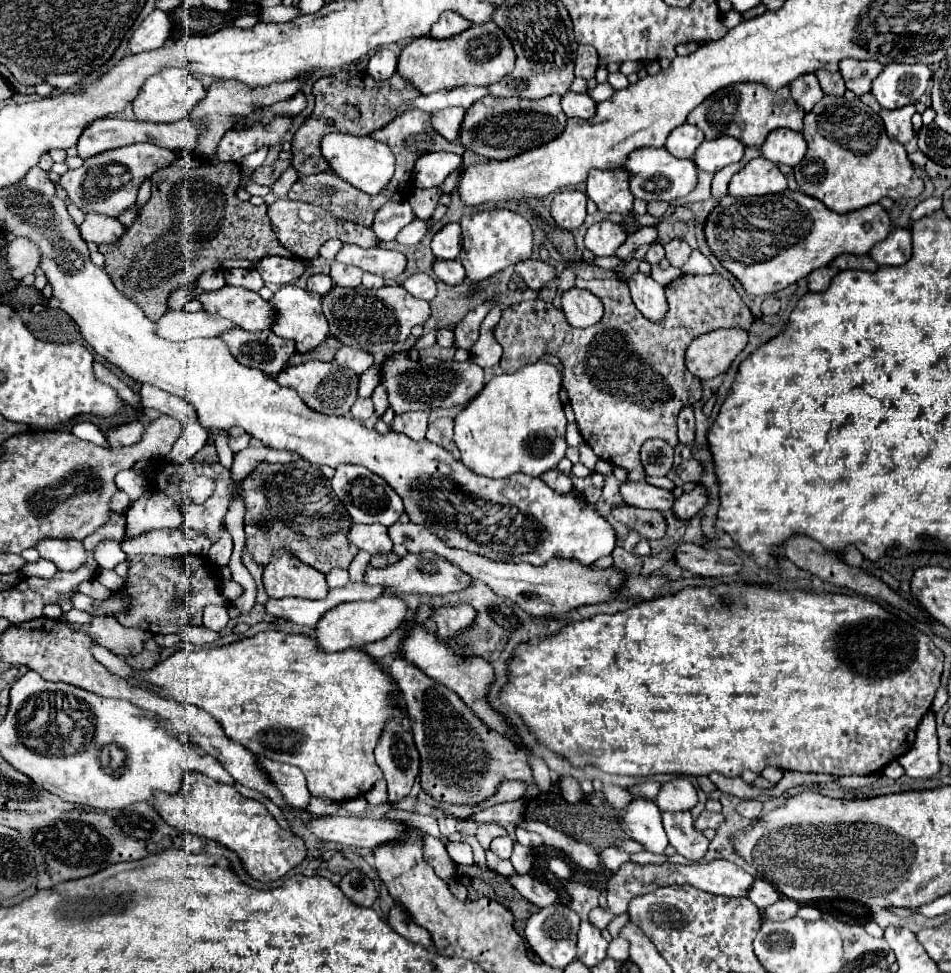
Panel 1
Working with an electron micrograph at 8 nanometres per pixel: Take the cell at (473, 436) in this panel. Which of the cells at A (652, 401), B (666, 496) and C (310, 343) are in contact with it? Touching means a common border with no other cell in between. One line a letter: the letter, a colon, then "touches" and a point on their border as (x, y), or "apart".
A: touches (521, 366)
B: apart
C: apart

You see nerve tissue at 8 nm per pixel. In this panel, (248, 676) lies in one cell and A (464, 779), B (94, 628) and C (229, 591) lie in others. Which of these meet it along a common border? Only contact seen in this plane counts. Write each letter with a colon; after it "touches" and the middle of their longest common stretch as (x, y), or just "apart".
A: touches (400, 692)
B: touches (108, 649)
C: apart

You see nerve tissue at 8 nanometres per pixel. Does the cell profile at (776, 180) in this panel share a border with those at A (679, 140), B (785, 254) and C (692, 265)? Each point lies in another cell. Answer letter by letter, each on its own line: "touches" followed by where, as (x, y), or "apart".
A: apart
B: touches (756, 196)
C: apart

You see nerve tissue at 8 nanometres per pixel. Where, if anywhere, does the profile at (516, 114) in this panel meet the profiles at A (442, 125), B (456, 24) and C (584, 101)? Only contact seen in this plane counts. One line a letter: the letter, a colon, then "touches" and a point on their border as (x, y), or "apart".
A: touches (462, 125)
B: apart
C: touches (562, 108)

